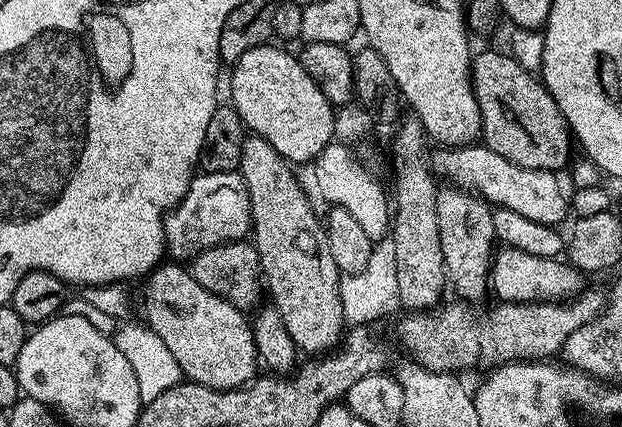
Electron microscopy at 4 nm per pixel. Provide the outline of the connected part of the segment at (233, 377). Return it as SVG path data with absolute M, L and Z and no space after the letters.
M170 264L174 265L159 265L141 282L145 324L164 339L168 351L172 351L183 374L193 384L209 389L240 389L249 385L256 376L254 361L258 348L247 314L200 287L185 264Z

